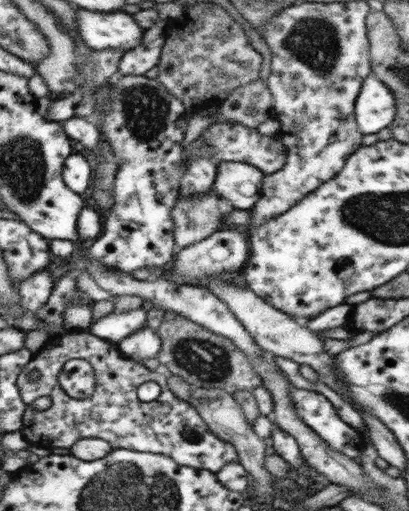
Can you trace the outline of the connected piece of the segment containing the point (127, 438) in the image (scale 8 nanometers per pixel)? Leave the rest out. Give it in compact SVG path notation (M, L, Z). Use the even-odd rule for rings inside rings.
M68 330L66 334L49 336L43 348L37 351L35 357L30 361L25 372L18 375L16 384L18 384L21 401L26 403L28 408L28 411L23 415L20 432L30 445L34 444L50 449L53 447L71 448L78 440L105 439L114 449L168 455L175 462L184 464L184 466L202 468L214 473L222 470L228 462L239 461L239 455L236 453L235 447L231 443L219 439L214 432L210 431L196 408L192 407L188 401L180 399L168 387L164 374L158 371L152 372L142 364L125 359L116 342L102 339L92 334L90 330ZM71 359L83 359L94 368L96 385L92 396L75 399L61 390L60 383L58 383L58 373L60 373L64 364ZM31 370L40 373L36 380L28 378L28 372ZM146 381L156 381L161 387L161 393L154 401L142 402L136 395L138 386L146 383ZM38 397L50 397L50 407L42 410L34 408L32 403Z

